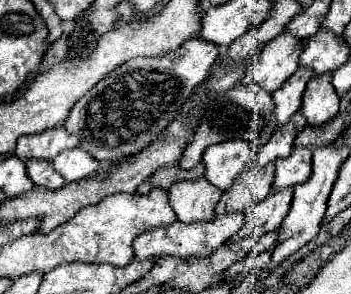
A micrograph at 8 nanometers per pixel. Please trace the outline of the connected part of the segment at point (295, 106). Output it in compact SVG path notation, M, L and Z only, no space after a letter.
M300 68L286 80L286 84L282 84L272 96L276 102L276 118L278 118L278 126L286 124L290 120L290 116L294 112L300 110L302 104L302 94L306 90L308 80L312 78L312 72L308 72L308 68Z

